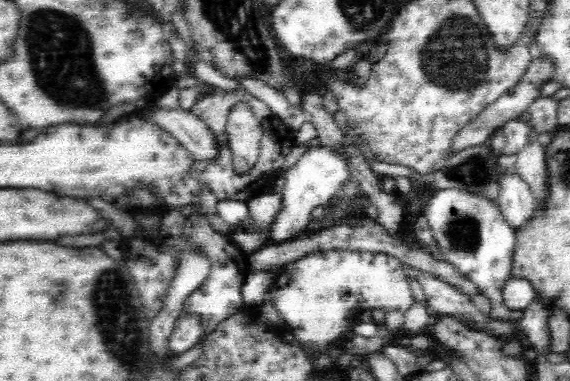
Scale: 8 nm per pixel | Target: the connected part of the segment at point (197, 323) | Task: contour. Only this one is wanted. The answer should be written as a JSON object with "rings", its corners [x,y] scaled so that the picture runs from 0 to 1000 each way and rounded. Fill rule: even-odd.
{"rings":[[[321,822],[307,845],[296,885],[296,911],[305,934],[316,932],[342,911],[360,885],[353,835],[342,824]]]}

